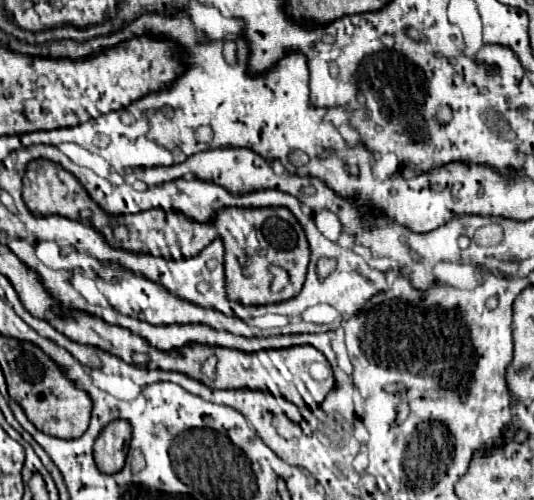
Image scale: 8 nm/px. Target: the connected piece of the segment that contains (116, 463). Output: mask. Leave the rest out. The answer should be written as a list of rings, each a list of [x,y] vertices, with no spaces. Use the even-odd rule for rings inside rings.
[[[128,420],[110,422],[94,442],[94,460],[102,472],[118,472],[124,466],[132,426]]]

